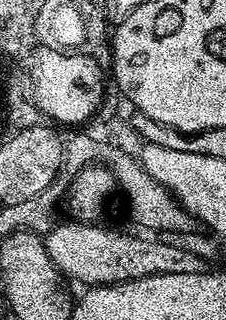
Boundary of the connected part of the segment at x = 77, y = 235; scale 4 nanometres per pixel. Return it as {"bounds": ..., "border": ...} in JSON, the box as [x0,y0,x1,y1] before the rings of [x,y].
{"bounds":[44,221,209,288],"border":[[[82,221],[60,222],[54,230],[47,233],[44,243],[50,259],[59,274],[68,280],[76,279],[88,288],[109,286],[112,283],[133,281],[141,277],[153,277],[165,273],[205,273],[209,270],[206,263],[195,251],[187,247],[178,247],[178,242],[154,243],[154,238],[138,239],[135,235],[126,235],[123,231],[110,231],[95,223]]]}

